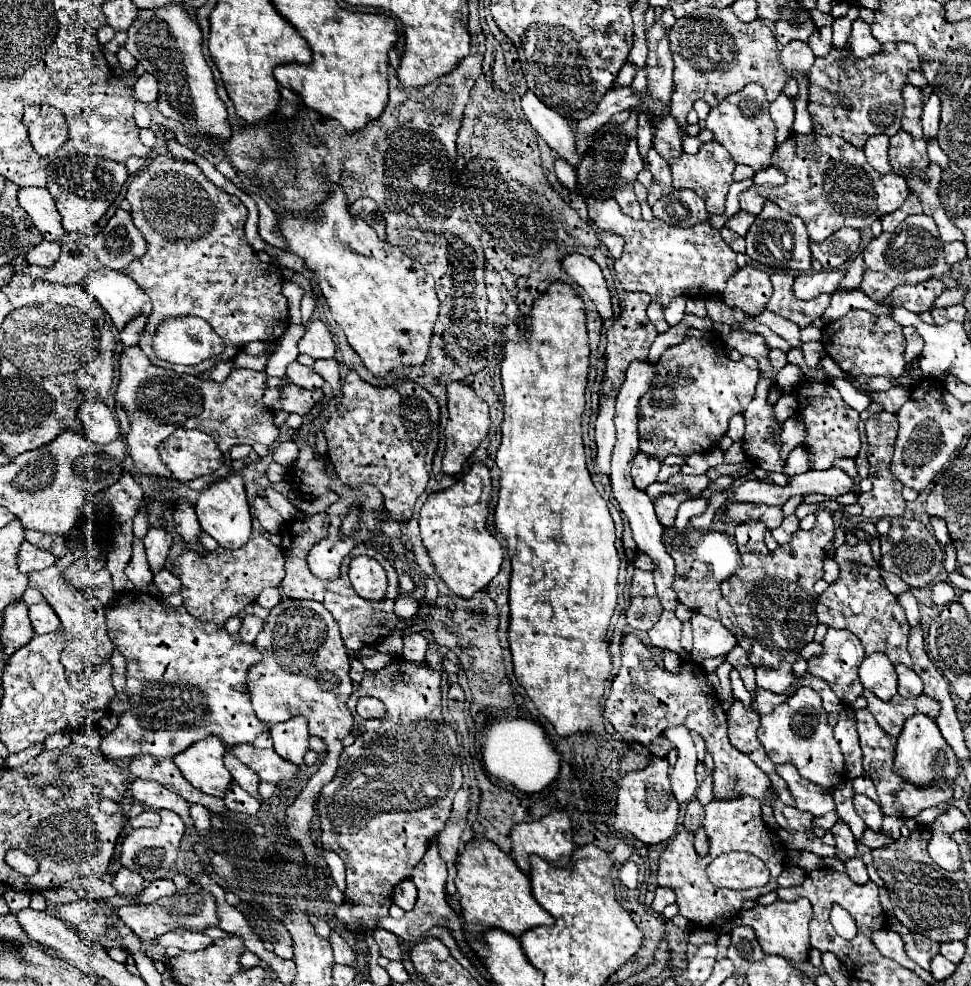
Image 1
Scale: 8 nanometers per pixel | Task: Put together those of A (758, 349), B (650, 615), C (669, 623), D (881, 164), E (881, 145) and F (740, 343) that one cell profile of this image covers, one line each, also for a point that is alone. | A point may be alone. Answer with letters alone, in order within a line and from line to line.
A F
B
C
D E

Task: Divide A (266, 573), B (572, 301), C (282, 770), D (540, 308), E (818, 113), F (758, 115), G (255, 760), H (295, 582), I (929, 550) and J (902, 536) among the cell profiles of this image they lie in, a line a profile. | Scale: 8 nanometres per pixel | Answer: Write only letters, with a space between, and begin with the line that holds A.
A
B D
C G
E
F
H
I J

